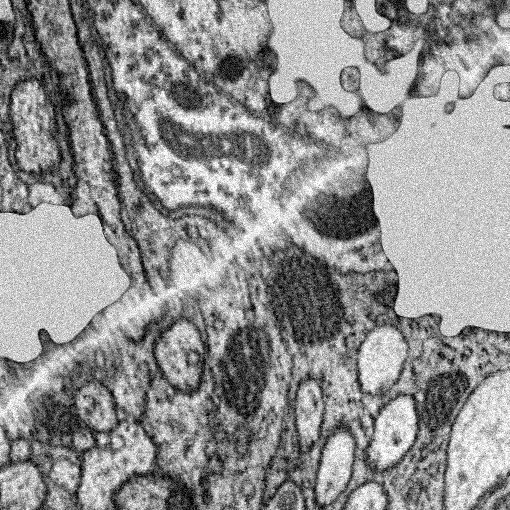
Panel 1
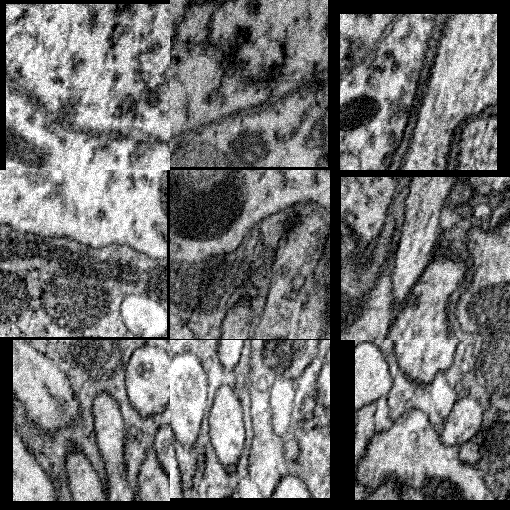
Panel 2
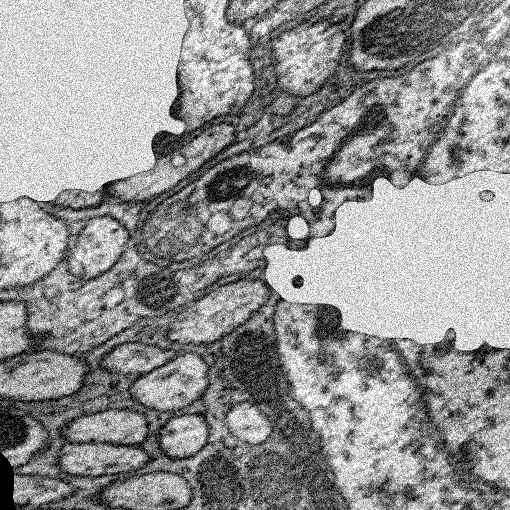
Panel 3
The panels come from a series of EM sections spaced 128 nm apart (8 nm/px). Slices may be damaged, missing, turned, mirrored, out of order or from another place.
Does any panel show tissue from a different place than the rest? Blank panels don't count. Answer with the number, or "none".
none

